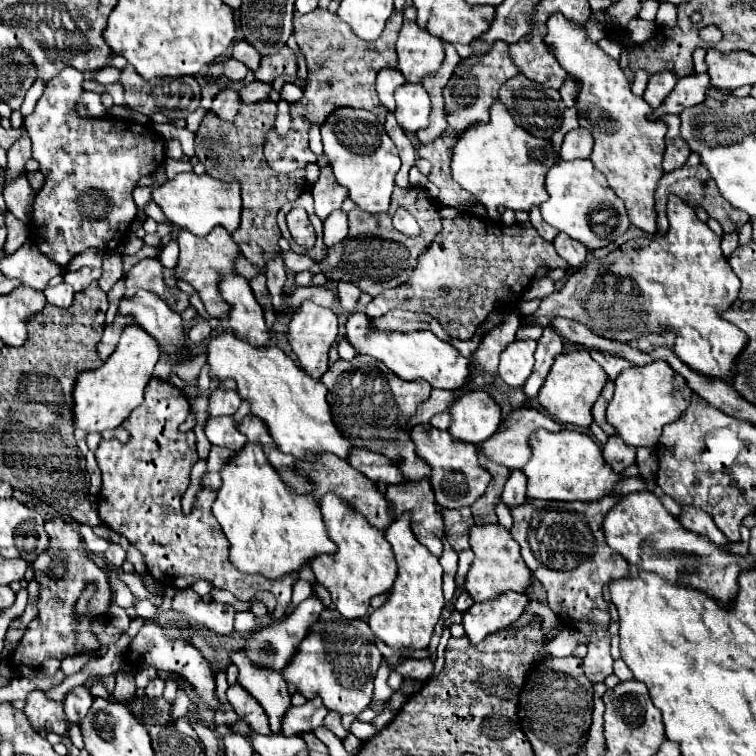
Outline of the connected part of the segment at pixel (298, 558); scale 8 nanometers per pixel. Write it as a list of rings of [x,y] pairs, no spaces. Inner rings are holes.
[[[245,445],[223,469],[221,469],[223,485],[213,503],[213,515],[217,517],[225,537],[229,539],[229,561],[247,575],[263,575],[267,579],[279,579],[289,573],[299,573],[303,565],[307,565],[313,557],[323,553],[335,553],[337,545],[329,541],[323,525],[323,517],[311,495],[295,495],[289,493],[275,469],[267,465],[263,457],[263,449],[255,449],[255,445]]]

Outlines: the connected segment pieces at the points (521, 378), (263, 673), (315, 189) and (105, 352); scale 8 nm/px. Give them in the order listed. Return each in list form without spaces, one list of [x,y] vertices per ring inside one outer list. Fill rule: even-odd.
[[[517,339],[511,345],[507,345],[499,361],[499,371],[497,371],[499,379],[505,381],[509,387],[523,387],[533,371],[535,347],[537,343],[533,339],[523,339],[523,341]]]
[[[233,651],[231,661],[239,667],[239,685],[247,689],[269,717],[269,727],[275,735],[281,733],[281,721],[291,707],[291,695],[281,673],[259,669],[243,657],[243,651]]]
[[[325,165],[321,169],[319,179],[311,187],[311,195],[315,199],[315,213],[319,219],[325,219],[331,211],[341,209],[343,199],[349,195],[343,185],[339,185],[331,173],[331,167]]]
[[[117,323],[105,327],[105,333],[103,333],[103,337],[101,337],[99,345],[97,345],[97,351],[99,351],[101,361],[107,361],[109,355],[115,351],[117,341],[121,337],[121,331],[123,331],[123,325],[117,325]]]

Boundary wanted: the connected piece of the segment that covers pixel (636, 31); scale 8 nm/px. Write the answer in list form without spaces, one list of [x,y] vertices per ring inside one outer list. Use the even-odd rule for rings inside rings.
[[[635,17],[635,19],[631,19],[631,21],[627,23],[627,31],[629,31],[629,37],[631,37],[635,43],[643,43],[643,41],[647,41],[647,39],[655,33],[655,23],[643,21],[643,19]]]

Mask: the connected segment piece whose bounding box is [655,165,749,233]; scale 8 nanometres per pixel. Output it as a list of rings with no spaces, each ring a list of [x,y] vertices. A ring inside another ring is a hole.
[[[685,165],[681,169],[665,173],[663,179],[659,181],[657,191],[655,191],[655,209],[657,209],[657,227],[659,227],[659,233],[663,233],[663,209],[667,205],[667,197],[669,195],[677,195],[679,199],[683,199],[693,209],[695,207],[703,207],[711,219],[717,219],[721,223],[725,233],[739,231],[739,227],[743,227],[749,221],[747,213],[743,213],[741,209],[735,209],[729,201],[725,201],[725,197],[719,193],[715,181],[713,181],[713,177],[709,175],[709,171],[703,165],[697,165],[697,167],[687,167]]]

